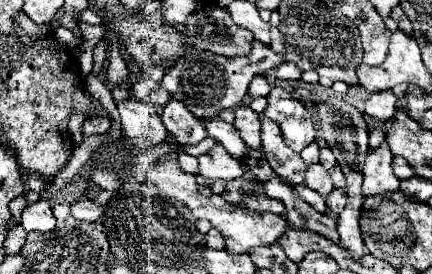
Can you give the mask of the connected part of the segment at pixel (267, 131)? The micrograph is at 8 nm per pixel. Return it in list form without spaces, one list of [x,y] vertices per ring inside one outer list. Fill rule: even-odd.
[[[259,115],[259,121],[261,121],[261,149],[267,155],[267,161],[273,167],[273,171],[291,185],[303,185],[307,169],[303,159],[283,143],[281,131],[271,119]]]

